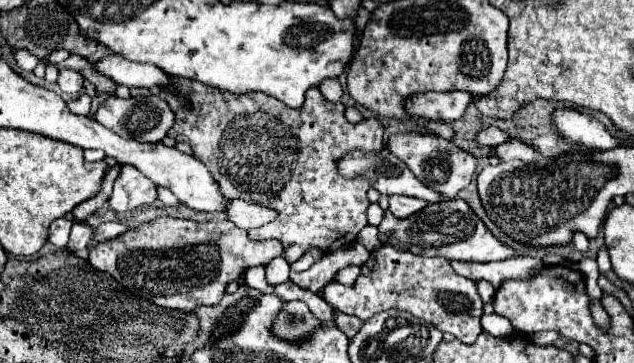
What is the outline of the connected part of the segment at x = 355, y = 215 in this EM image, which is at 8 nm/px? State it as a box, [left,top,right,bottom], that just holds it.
[132,77,384,263]

